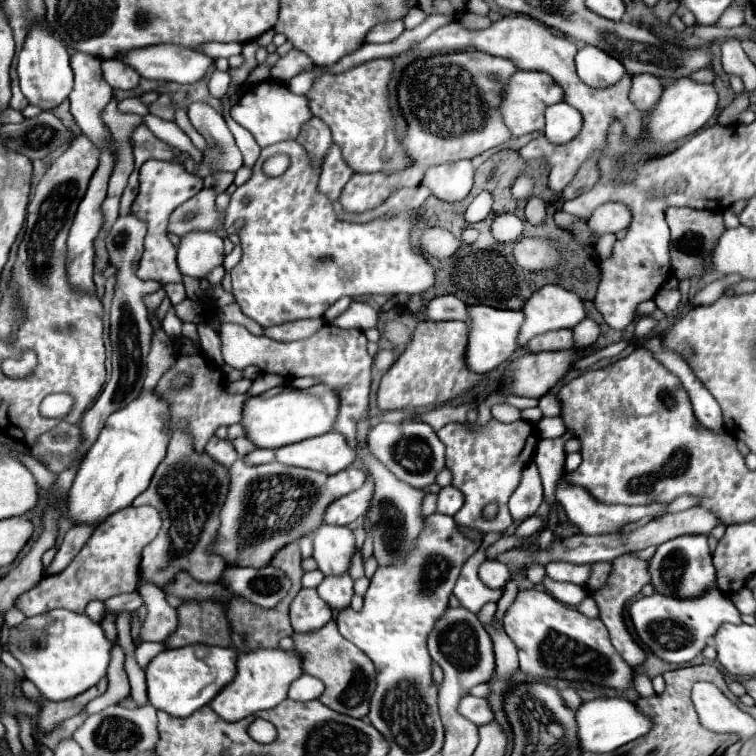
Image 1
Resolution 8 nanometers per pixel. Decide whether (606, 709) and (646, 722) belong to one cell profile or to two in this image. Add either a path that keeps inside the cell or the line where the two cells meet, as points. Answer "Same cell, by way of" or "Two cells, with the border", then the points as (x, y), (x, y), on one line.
Same cell, by way of (626, 720)

